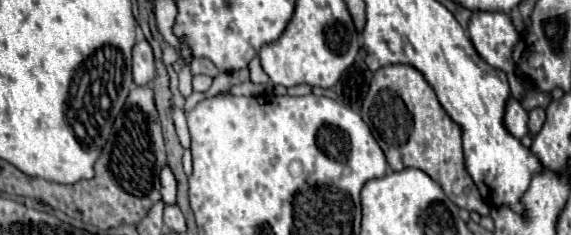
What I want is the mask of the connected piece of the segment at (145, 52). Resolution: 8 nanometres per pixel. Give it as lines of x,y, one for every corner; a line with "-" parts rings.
146,40
136,42
132,54
134,54
134,62
132,62
134,82
138,86
148,86
154,78
154,56
150,44

